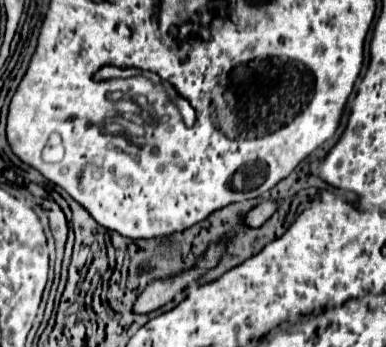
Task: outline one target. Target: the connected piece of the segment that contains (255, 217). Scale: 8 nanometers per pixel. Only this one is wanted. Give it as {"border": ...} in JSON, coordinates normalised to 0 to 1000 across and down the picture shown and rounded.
{"border":[[[684,579],[684,585],[674,585],[663,602],[653,602],[653,608],[637,620],[637,648],[648,648],[648,654],[674,654],[674,648],[710,614],[710,597],[715,597],[710,579]]]}

